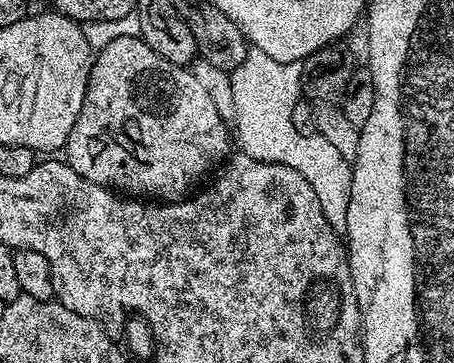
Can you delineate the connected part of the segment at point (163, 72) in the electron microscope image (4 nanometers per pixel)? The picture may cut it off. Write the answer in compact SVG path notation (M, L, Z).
M139 35L134 37L118 37L118 41L110 41L110 45L99 48L95 52L88 78L86 97L82 101L82 113L78 113L78 121L74 121L74 129L70 129L68 146L66 148L66 162L86 181L94 181L98 185L107 187L117 193L123 193L128 197L143 197L148 201L159 201L161 204L178 203L181 199L189 198L193 194L196 182L203 175L211 176L229 158L228 139L230 143L230 127L222 116L218 114L218 108L213 99L206 94L206 89L199 83L198 77L194 77L188 67L179 67L170 61L166 61Z

